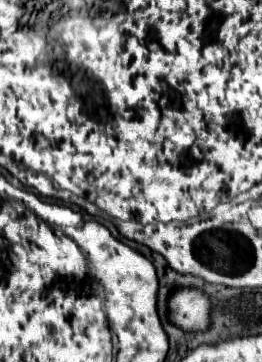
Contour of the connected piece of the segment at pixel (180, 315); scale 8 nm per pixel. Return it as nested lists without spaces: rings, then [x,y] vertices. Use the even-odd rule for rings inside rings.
[[[176,289],[170,295],[170,319],[184,331],[204,331],[210,321],[210,299],[196,289]]]

